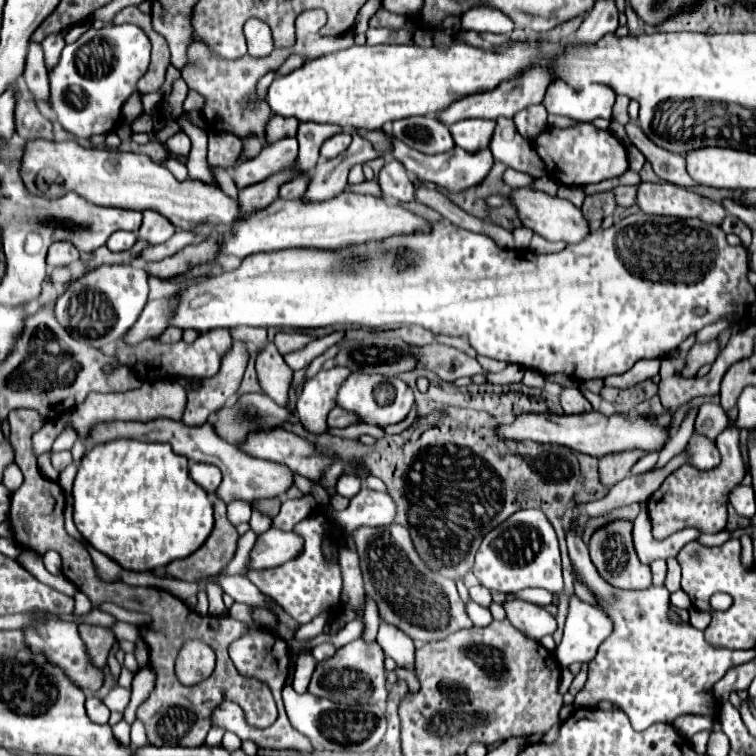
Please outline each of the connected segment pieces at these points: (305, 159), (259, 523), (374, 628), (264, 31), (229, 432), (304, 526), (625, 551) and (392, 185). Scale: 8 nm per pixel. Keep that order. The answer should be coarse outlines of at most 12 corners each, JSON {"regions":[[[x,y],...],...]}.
{"regions":[[[300,122],[298,170],[310,172],[324,140],[340,126]],[[252,512],[250,528],[256,536],[264,534],[272,520],[260,512]],[[366,600],[364,640],[376,640],[378,606]],[[248,20],[244,26],[248,54],[268,56],[274,50],[265,22]],[[242,394],[216,412],[214,430],[240,446],[250,430],[292,422],[266,394]],[[320,512],[296,524],[304,550],[248,572],[300,624],[336,614],[340,566],[322,554],[338,528]],[[632,522],[590,538],[598,574],[622,590],[652,586],[650,566],[632,546]],[[390,160],[378,184],[384,196],[414,200],[414,186],[398,160]]]}

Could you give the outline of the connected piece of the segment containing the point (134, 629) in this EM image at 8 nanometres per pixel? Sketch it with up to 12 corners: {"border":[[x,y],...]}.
{"border":[[126,622],[114,624],[118,640],[140,640],[138,626]]}

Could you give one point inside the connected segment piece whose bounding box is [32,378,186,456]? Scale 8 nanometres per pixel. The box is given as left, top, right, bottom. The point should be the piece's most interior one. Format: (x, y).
(164, 398)

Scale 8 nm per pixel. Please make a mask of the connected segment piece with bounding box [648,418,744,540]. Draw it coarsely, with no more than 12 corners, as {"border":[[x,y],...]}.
{"border":[[734,418],[718,434],[718,468],[684,464],[648,498],[654,538],[726,528],[744,478]]}

